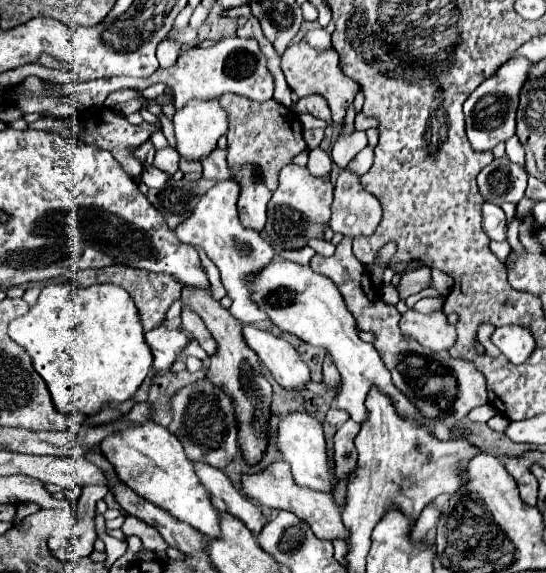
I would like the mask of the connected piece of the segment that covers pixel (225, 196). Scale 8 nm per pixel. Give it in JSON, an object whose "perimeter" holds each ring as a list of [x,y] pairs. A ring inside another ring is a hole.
{"perimeter":[[[233,180],[217,182],[211,190],[201,194],[193,214],[185,222],[181,222],[181,226],[175,228],[175,234],[181,242],[199,246],[211,258],[211,262],[219,268],[221,282],[227,290],[227,296],[233,300],[229,308],[233,318],[241,320],[243,324],[255,324],[255,322],[267,320],[267,316],[265,312],[259,310],[255,302],[251,302],[253,290],[249,286],[249,278],[251,274],[257,274],[261,266],[267,266],[273,260],[275,252],[263,240],[263,236],[257,234],[257,230],[247,230],[245,226],[241,226],[241,220],[237,214],[237,196],[239,196],[237,182]]]}

